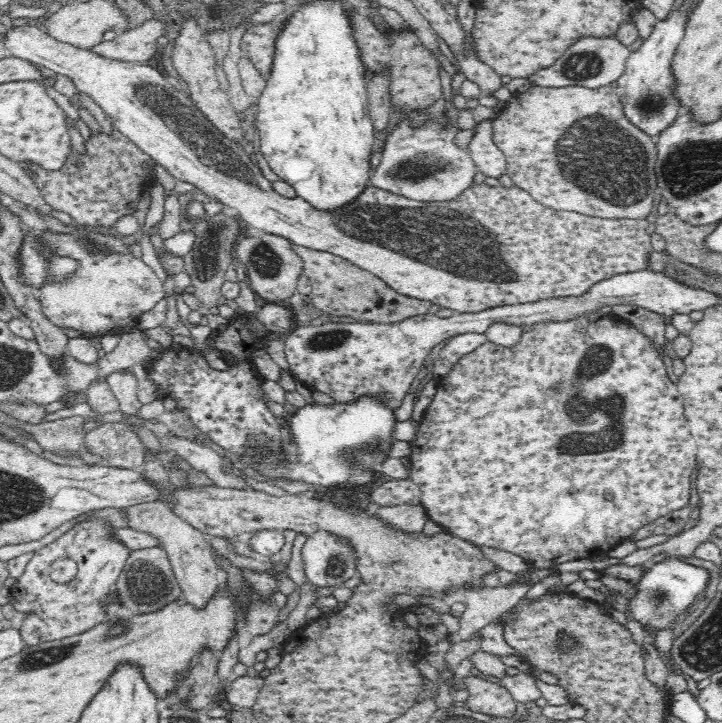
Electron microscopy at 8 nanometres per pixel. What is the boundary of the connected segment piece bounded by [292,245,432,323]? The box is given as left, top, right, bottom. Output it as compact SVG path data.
M293 245L292 249L304 261L303 274L311 284L311 298L316 308L331 316L350 316L372 323L395 323L414 315L428 313L432 302L406 296L396 292L388 283L376 275L362 270L348 259L330 252L312 250L308 247Z

